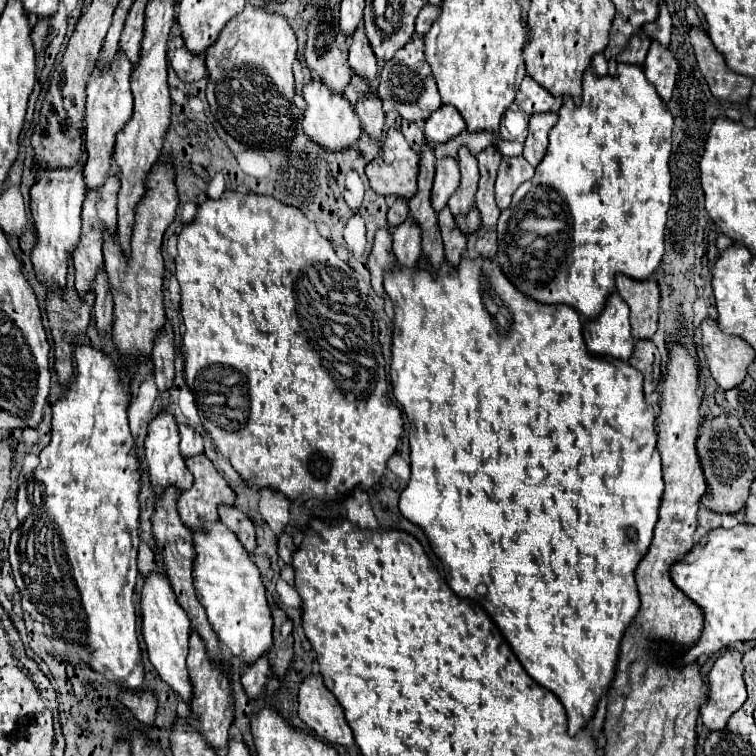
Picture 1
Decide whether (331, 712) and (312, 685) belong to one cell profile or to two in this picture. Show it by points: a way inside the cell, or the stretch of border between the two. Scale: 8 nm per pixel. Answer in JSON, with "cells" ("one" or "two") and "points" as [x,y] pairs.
{"cells":"one","points":[[318,701]]}

